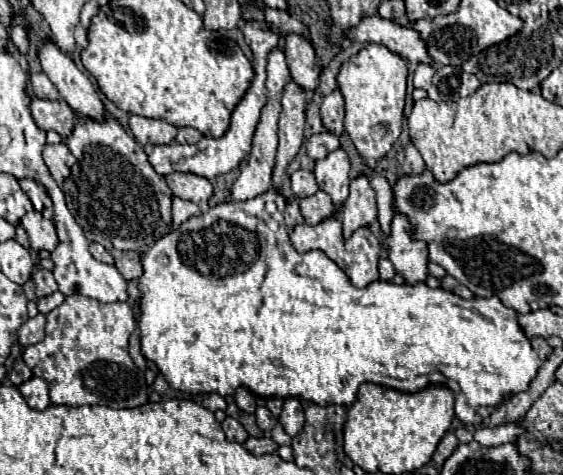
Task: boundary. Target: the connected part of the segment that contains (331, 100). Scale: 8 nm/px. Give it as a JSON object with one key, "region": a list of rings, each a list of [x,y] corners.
{"region":[[[335,89],[331,95],[327,95],[327,97],[323,99],[323,105],[321,105],[323,127],[325,127],[329,133],[341,135],[341,133],[343,133],[343,117],[345,117],[343,97],[341,97],[339,89]]]}

